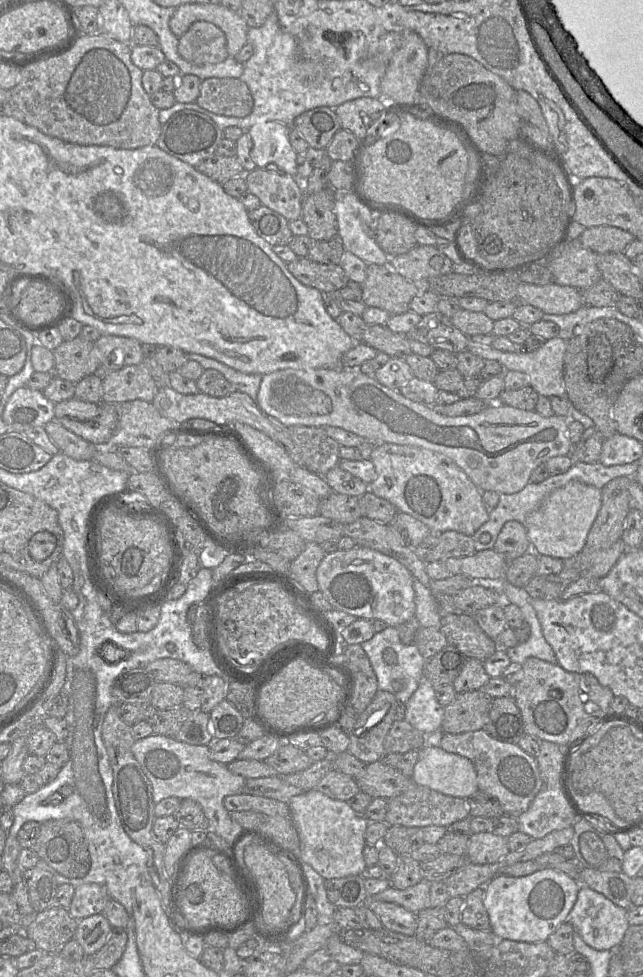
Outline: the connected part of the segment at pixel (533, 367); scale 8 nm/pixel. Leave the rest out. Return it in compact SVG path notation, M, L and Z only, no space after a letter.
M556 337L546 340L537 350L526 352L503 352L492 346L484 346L480 343L472 342L467 346L469 352L476 354L484 360L496 360L500 362L505 370L519 371L529 377L529 386L541 396L553 397L565 395L565 384L563 380L563 359L567 347L567 341Z

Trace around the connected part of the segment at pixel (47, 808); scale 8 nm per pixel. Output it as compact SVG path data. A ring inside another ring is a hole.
M52 781L49 784L43 785L38 791L32 794L26 794L25 797L14 807L12 812L14 815L13 825L8 831L8 836L17 838L20 828L29 821L38 823L45 822L50 819L68 818L76 821L82 827L84 834L88 823L80 820L77 817L77 811L73 809L63 809L60 804L50 804L50 796L58 793L58 781Z

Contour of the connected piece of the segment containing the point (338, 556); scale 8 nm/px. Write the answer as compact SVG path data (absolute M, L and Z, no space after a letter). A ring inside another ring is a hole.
M359 546L325 554L316 571L319 591L334 610L353 615L357 619L381 620L389 627L398 627L415 617L414 577L398 560L377 550Z

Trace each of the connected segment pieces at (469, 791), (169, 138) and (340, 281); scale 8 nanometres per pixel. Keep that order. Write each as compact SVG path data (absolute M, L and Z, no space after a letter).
M424 746L419 750L411 780L413 784L462 799L468 799L478 791L472 762L440 747Z
M182 110L162 125L155 145L196 167L215 155L223 138L223 130L208 115L195 110Z
M306 257L286 264L299 282L322 292L339 290L350 281L340 264L318 263Z

